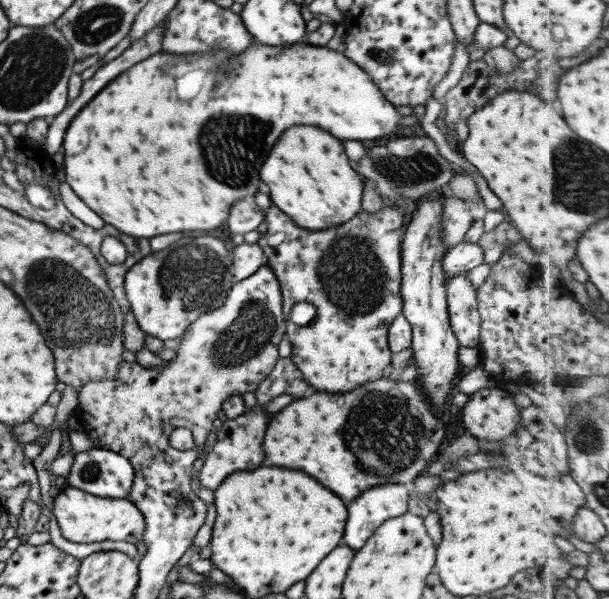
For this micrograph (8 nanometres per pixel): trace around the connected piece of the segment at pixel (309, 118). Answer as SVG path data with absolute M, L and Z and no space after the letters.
M260 42L252 43L240 52L240 57L232 59L228 52L202 52L201 54L171 54L156 52L148 59L140 60L140 63L132 65L128 71L120 73L116 79L112 79L100 93L94 95L94 99L80 109L80 113L70 121L68 129L64 132L61 143L63 151L62 166L64 181L68 183L72 191L84 201L86 207L90 207L98 217L102 217L108 225L116 227L120 233L134 235L134 237L150 237L150 235L164 235L164 233L178 233L178 231L200 231L200 229L216 229L220 227L226 217L228 209L234 201L248 195L254 195L258 189L258 169L268 155L274 141L280 137L280 133L292 125L316 125L324 131L328 131L334 137L342 139L364 139L372 141L376 137L384 137L391 133L398 133L400 127L398 120L402 117L394 110L394 106L384 99L383 93L372 83L364 70L360 69L353 61L350 61L341 51L331 50L326 46L315 46L304 42L288 44L285 46L265 46Z

